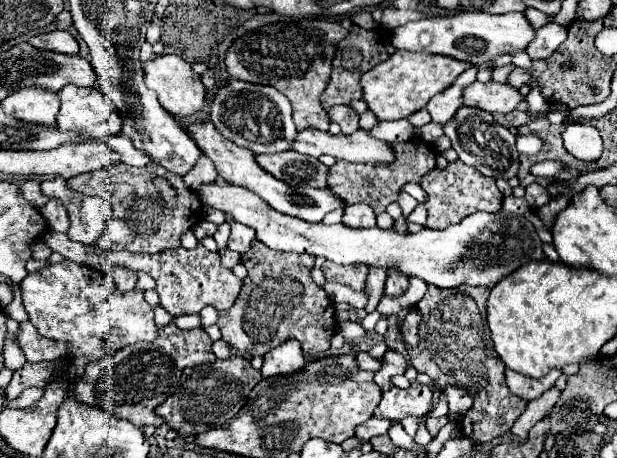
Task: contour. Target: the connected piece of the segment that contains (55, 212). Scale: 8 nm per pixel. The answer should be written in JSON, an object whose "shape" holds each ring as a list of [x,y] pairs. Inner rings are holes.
{"shape":[[[50,199],[50,201],[40,209],[40,213],[44,213],[50,229],[54,229],[54,231],[58,231],[58,233],[66,233],[66,231],[68,231],[68,225],[70,225],[68,213],[66,213],[64,205],[60,205],[60,201],[52,201],[52,199]]]}

